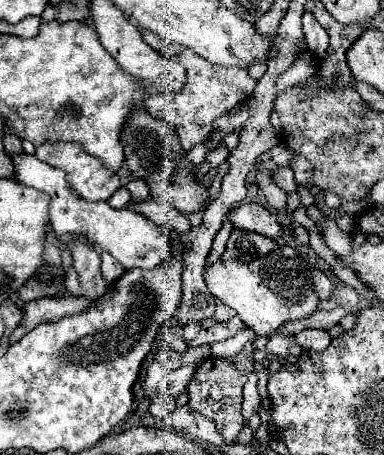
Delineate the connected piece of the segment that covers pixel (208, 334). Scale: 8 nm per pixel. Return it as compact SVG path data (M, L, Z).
M236 315L236 317L232 317L230 321L224 321L224 323L220 323L220 321L216 321L216 319L204 319L202 321L202 331L200 331L200 335L192 341L192 345L194 347L198 347L198 345L212 345L212 343L216 343L216 341L224 341L224 339L230 339L230 337L234 337L236 333L240 333L242 329L244 329L246 325L242 323L242 319Z

